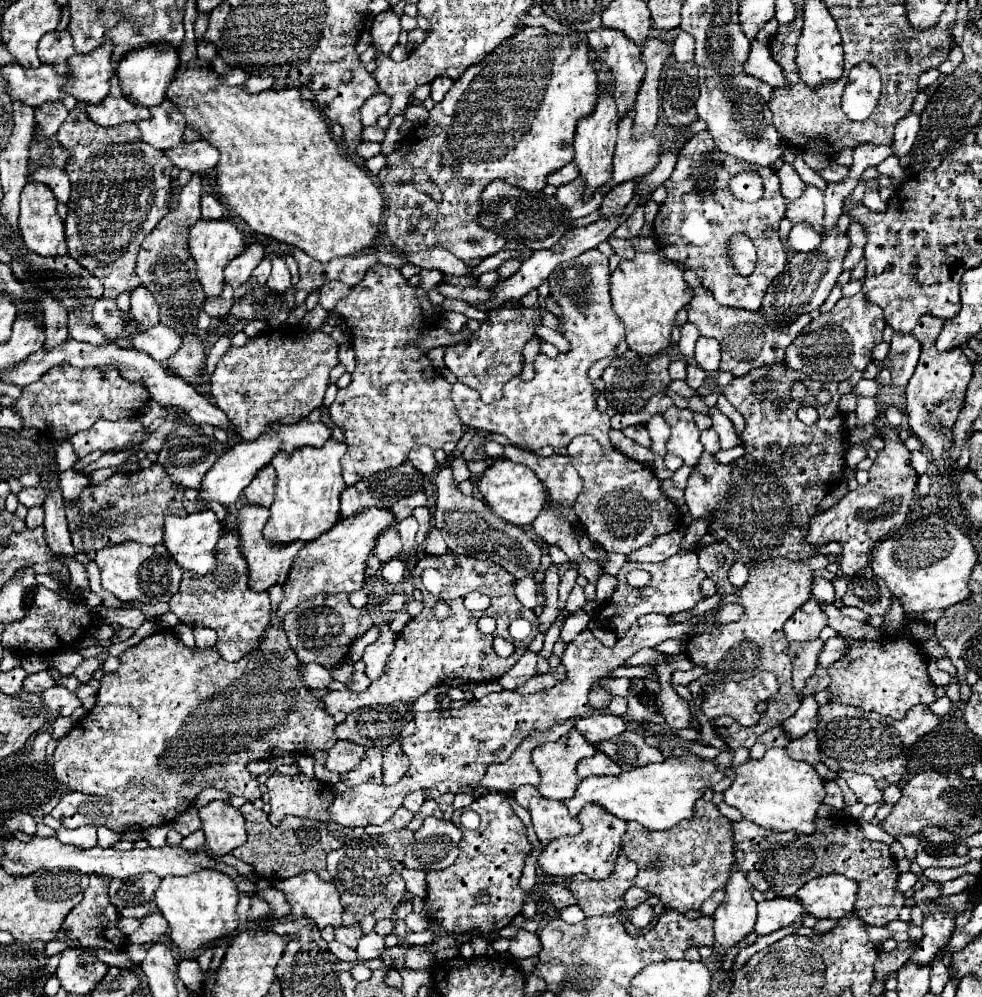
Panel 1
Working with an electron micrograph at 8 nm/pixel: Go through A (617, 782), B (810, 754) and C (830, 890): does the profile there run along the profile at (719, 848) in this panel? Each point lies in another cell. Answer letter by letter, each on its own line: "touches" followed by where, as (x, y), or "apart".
A: touches (659, 829)
B: apart
C: apart

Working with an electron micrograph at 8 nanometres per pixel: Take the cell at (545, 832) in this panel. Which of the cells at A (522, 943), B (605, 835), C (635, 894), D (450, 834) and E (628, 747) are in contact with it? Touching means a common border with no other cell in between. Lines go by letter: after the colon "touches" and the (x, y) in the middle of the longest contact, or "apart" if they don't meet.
A: apart
B: touches (569, 834)
C: apart
D: apart
E: apart

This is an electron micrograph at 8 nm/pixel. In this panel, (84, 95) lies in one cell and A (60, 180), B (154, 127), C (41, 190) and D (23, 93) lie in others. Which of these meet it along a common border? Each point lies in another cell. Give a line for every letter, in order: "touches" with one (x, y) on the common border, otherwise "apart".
A: apart
B: apart
C: apart
D: touches (65, 84)

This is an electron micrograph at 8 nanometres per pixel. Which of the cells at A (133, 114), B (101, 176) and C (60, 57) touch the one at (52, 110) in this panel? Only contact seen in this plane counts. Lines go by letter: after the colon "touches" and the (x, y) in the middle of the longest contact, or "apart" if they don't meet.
A: apart
B: touches (60, 125)
C: apart

